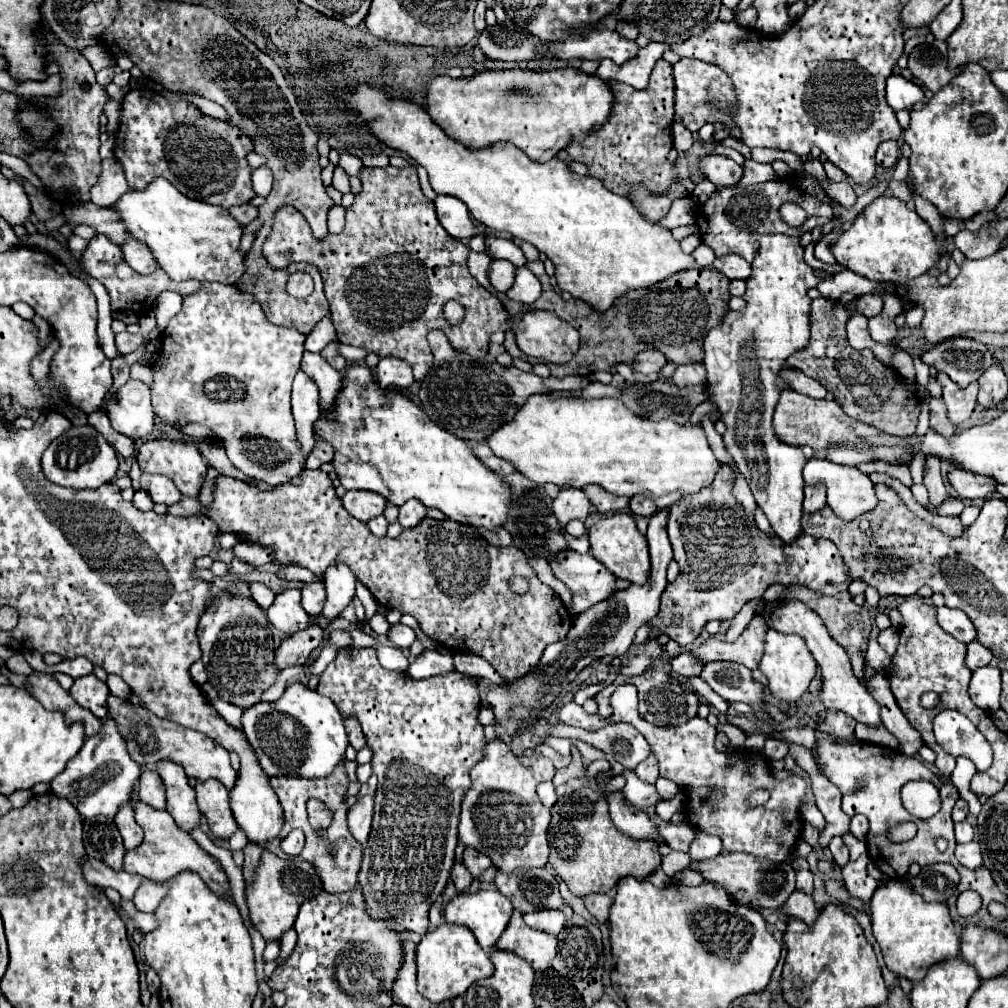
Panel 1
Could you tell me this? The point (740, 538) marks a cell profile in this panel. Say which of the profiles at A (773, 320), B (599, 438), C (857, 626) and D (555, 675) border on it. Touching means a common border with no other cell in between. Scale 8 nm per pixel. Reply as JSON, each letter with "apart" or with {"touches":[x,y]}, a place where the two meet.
{"A":{"touches":[789,543]},"B":{"touches":[699,490]},"C":{"touches":[816,591]},"D":{"touches":[667,534]}}

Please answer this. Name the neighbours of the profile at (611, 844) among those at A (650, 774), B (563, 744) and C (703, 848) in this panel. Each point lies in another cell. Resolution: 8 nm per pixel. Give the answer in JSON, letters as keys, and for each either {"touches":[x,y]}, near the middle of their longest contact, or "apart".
{"A":"apart","B":"apart","C":"apart"}

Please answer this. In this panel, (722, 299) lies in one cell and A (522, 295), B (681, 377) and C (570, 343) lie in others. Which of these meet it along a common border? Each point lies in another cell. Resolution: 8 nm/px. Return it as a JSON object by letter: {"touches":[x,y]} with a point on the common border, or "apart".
{"A":{"touches":[541,287]},"B":{"touches":[690,363]},"C":{"touches":[569,325]}}

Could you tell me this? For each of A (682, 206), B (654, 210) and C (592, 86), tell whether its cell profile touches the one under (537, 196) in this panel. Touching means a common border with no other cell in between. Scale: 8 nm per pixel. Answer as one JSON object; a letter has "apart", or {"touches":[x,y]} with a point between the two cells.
{"A":{"touches":[664,226]},"B":{"touches":[639,212]},"C":{"touches":[483,148]}}

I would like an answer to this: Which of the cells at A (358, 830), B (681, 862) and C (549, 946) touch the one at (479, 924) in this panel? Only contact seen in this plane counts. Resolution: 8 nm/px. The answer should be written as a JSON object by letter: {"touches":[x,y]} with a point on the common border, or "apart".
{"A":"apart","B":"apart","C":{"touches":[504,929]}}

